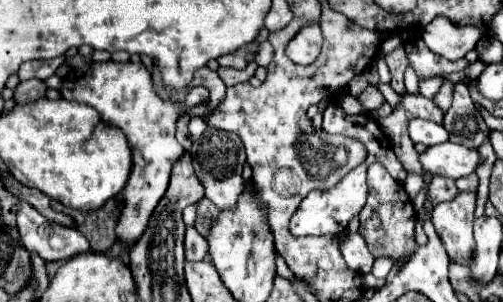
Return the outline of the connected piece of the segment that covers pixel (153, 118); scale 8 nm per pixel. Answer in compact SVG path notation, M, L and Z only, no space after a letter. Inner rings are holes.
M106 61L106 63L88 63L82 69L70 71L62 79L60 95L62 99L68 99L68 101L92 105L102 117L106 117L108 123L120 127L128 137L132 157L134 157L134 167L132 167L128 185L122 191L126 205L122 209L116 235L120 237L120 241L130 245L144 233L150 213L154 211L154 207L158 205L158 201L164 197L168 189L172 165L184 153L182 145L174 137L176 121L182 115L182 107L188 109L190 105L200 105L208 97L208 93L202 87L192 87L184 101L160 99L152 87L152 75L142 65L142 61L138 63Z

